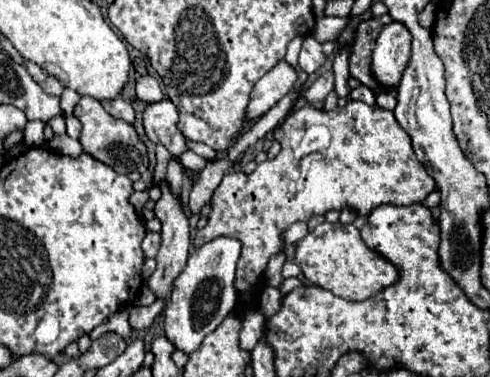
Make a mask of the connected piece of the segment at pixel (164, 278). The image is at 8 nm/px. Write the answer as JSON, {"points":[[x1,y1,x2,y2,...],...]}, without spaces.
{"points":[[164,181,160,185,162,189,162,197,160,201,156,201,156,207,154,207,154,213,156,217,160,219,162,223,162,247,156,255,156,271,152,273,152,277,146,281,146,285,150,287,150,291,156,295,156,299,170,299,170,293,172,293,172,283,174,279,180,275,180,271,186,267,186,259,188,259,188,249,190,249,190,227,188,227,188,217,184,215,182,207,180,207,180,201,170,193,170,187,168,183]]}

